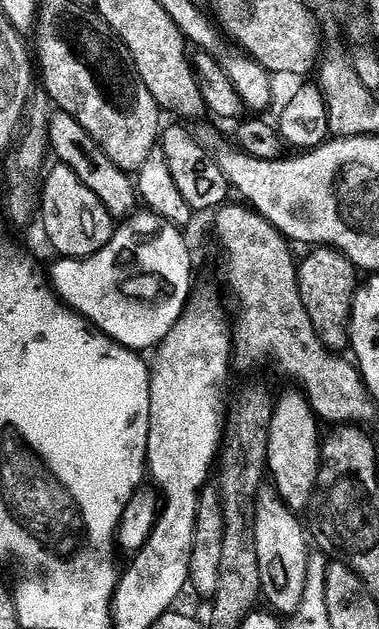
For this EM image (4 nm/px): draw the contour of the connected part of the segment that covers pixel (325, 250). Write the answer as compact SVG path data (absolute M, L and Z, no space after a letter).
M323 245L312 249L297 266L299 296L306 307L314 331L327 348L337 353L349 346L349 327L352 318L353 297L358 290L357 268L340 251Z

